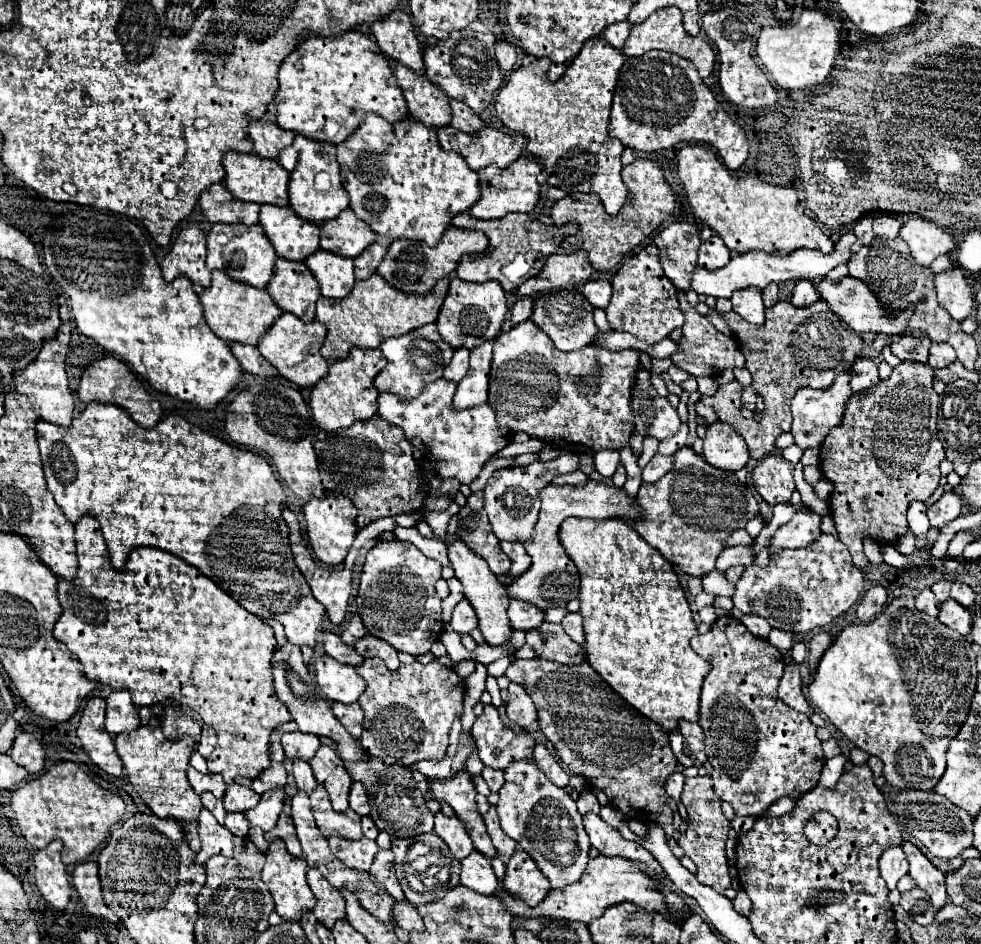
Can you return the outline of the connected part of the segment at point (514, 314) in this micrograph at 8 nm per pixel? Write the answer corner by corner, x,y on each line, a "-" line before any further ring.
531,297
519,299
519,301
513,305
513,309
511,309
511,321
513,321
513,323
521,323
521,321
529,319
531,307
533,307
533,299
531,299

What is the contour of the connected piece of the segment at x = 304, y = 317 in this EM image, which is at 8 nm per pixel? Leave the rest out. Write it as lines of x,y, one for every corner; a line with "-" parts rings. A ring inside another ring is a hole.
279,257
265,291
283,311
297,315
305,323
315,319
315,301
321,291
303,261

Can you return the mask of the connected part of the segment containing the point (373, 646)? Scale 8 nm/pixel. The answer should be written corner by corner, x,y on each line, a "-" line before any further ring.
365,635
365,637
359,639
359,643
355,643
353,647
355,647
357,653
363,655
363,657
379,657
379,659
383,659
385,665
387,665
391,671
399,669
399,665
401,665
401,661
399,661
399,657
397,657
399,653
397,653
387,641
383,641
383,639
375,639
375,637
371,637
371,635

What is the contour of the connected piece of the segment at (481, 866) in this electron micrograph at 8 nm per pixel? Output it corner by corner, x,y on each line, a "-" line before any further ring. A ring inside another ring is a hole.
471,851
471,855
461,861
461,885
481,895
491,895
499,889
499,879
493,873
491,861
483,857
483,853

